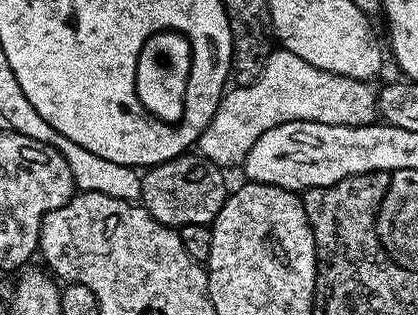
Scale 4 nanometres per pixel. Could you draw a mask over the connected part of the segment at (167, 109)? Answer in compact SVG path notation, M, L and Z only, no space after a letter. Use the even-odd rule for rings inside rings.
M163 27L160 31L150 29L148 39L142 40L141 53L136 54L136 71L132 71L132 75L140 75L140 111L148 107L148 111L152 111L152 120L168 131L180 130L186 125L184 95L188 87L194 85L194 67L191 62L196 59L188 39L188 31L176 31L176 27ZM144 95L148 95L148 99L156 99L156 103L144 103Z

